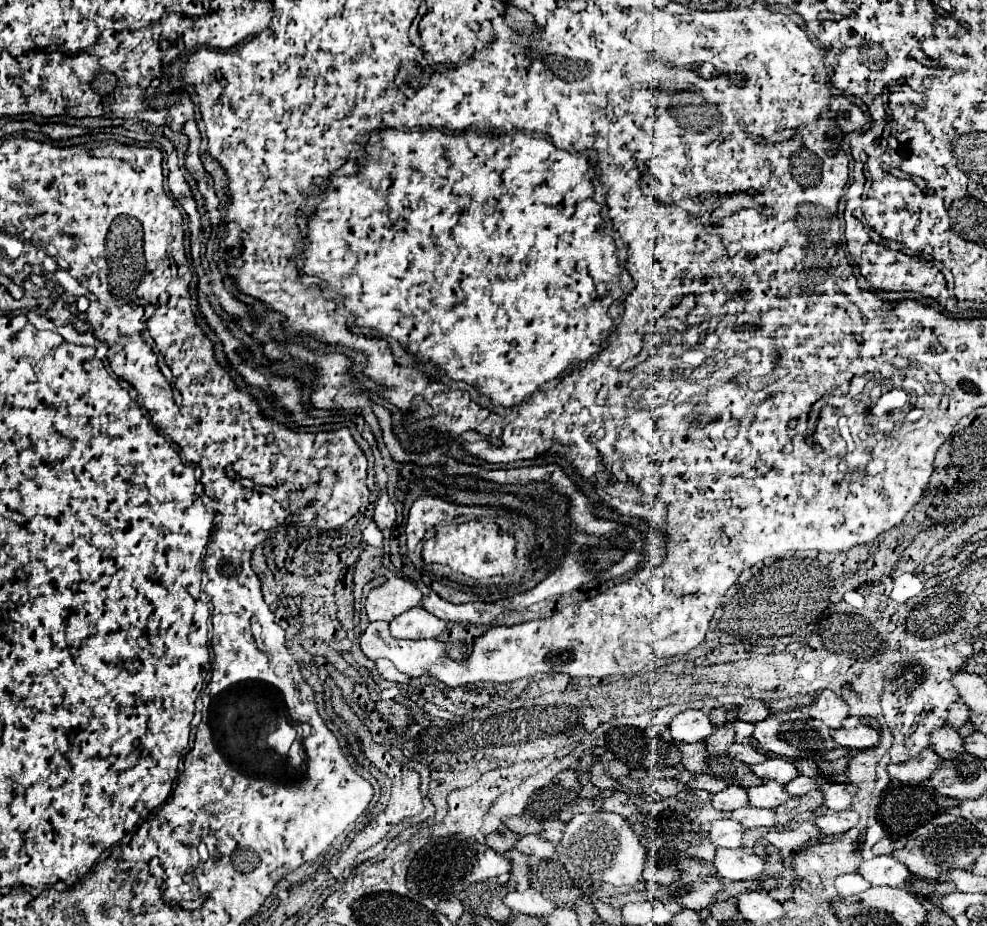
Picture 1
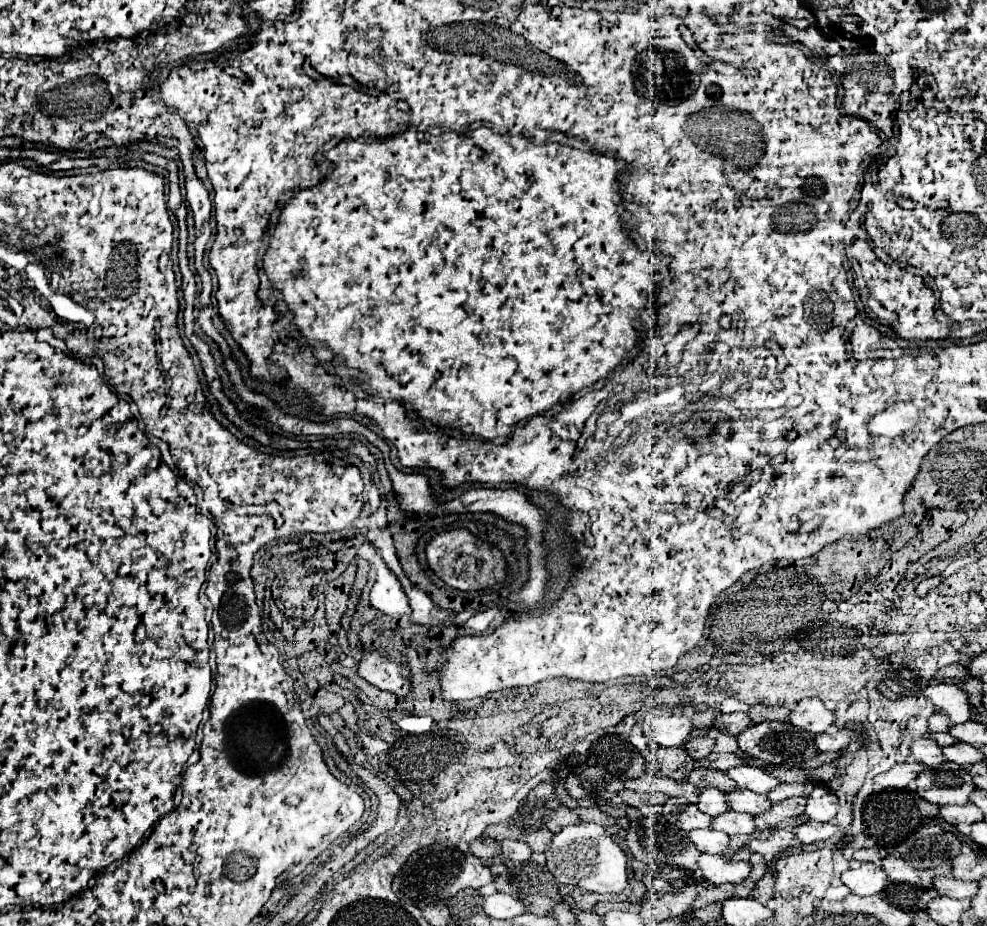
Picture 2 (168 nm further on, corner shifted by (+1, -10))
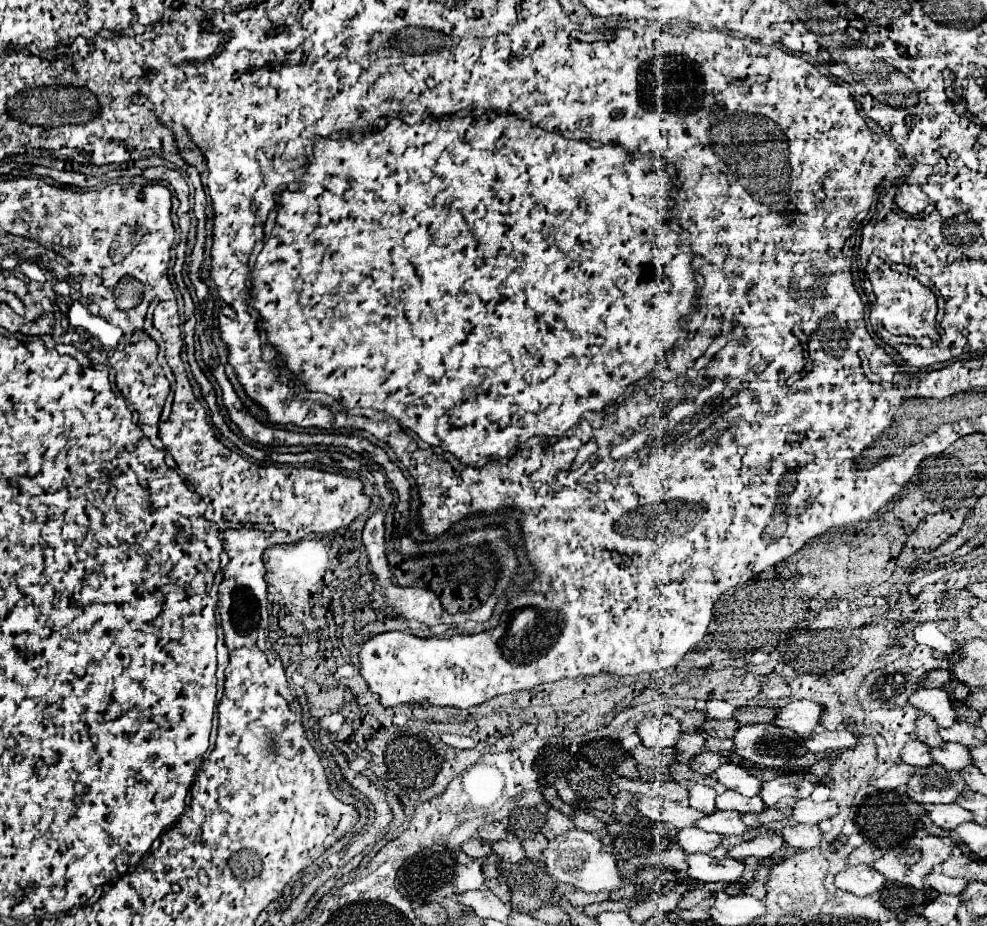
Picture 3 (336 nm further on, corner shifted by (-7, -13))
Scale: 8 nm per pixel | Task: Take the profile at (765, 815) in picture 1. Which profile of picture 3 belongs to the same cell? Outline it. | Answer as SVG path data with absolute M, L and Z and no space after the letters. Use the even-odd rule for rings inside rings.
M714 811L712 815L704 815L694 825L702 831L714 831L718 835L742 835L746 831L746 825L736 811Z

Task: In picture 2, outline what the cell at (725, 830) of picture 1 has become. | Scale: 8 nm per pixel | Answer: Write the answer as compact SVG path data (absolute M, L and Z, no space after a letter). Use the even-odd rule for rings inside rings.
M708 828L708 830L692 830L692 832L688 832L688 836L694 842L694 846L700 852L706 852L706 854L722 854L730 844L728 834L712 830L712 828Z

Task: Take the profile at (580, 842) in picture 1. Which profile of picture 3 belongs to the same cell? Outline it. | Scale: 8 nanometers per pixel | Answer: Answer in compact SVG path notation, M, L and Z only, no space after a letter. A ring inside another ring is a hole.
M572 829L568 833L552 839L542 853L542 861L545 863L546 871L554 879L560 879L560 883L572 881L572 885L582 891L594 891L594 893L610 891L620 885L616 859L612 857L612 853L606 853L602 849L600 839L596 839L592 833L586 833L586 831Z

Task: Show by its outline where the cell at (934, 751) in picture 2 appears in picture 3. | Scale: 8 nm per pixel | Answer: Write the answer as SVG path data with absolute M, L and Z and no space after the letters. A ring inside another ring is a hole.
M908 741L900 751L900 759L912 767L926 767L932 763L932 757L928 751L930 751L928 745L920 741Z

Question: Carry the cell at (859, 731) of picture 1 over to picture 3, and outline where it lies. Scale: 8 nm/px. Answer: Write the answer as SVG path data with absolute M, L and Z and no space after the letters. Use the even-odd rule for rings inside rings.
M818 727L812 735L804 739L804 745L812 753L822 753L822 751L844 751L856 745L856 735L850 731L828 731Z

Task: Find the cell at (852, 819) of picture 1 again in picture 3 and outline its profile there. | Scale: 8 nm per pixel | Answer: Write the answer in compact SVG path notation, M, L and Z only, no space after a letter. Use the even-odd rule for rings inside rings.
M786 825L780 831L782 839L786 841L786 845L796 847L796 849L814 849L820 845L822 833L816 825Z

